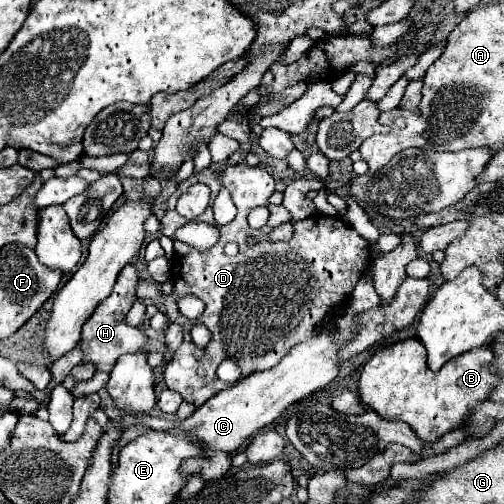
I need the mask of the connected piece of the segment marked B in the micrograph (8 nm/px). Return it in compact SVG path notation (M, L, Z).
M418 339L398 341L380 349L364 365L358 379L358 397L362 407L376 411L388 421L404 421L422 441L434 443L444 433L458 429L468 417L472 405L484 401L492 391L492 385L500 381L490 363L492 349L478 347L450 359L438 373L434 373L426 365L426 349Z

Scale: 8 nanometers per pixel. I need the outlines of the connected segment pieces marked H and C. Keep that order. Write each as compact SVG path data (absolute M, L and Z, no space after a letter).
M126 265L116 279L116 285L112 289L112 295L106 297L90 315L90 319L84 323L82 327L82 337L80 337L80 349L82 349L82 363L92 363L96 369L110 373L114 363L118 361L118 357L126 355L126 353L138 353L144 351L144 343L148 341L146 333L140 327L130 327L124 317L130 311L132 303L136 301L136 283L138 283L138 275L136 275L136 267L134 265Z
M348 307L336 319L336 329L338 329L336 339L330 339L326 329L316 331L314 337L310 337L306 343L296 345L276 367L272 367L268 371L254 373L254 375L238 381L230 389L220 391L218 395L208 399L200 409L196 409L194 415L190 415L183 421L168 421L148 414L137 416L122 414L114 406L104 407L102 404L99 409L105 411L109 419L120 420L125 428L131 425L147 424L155 430L180 429L182 433L190 435L194 441L202 443L202 449L206 451L206 455L200 459L186 459L186 463L182 463L182 475L198 477L206 483L216 481L228 473L228 469L232 467L232 455L242 447L242 443L248 437L256 435L260 429L274 423L292 403L314 393L316 389L322 389L338 375L338 351L354 335L354 331L356 331L354 319L356 319L356 311Z

